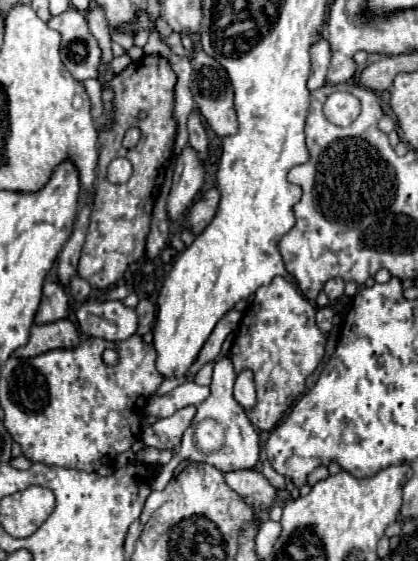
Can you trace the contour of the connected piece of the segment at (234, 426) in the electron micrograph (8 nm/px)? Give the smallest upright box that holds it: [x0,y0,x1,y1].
[180,357,260,471]

